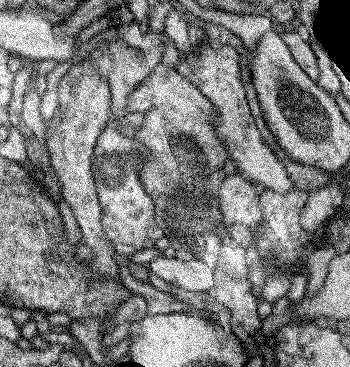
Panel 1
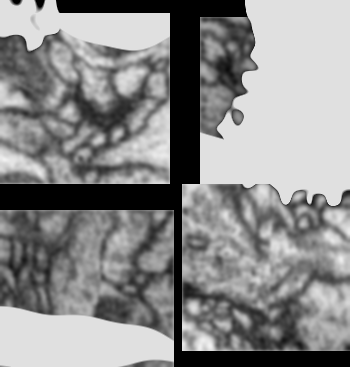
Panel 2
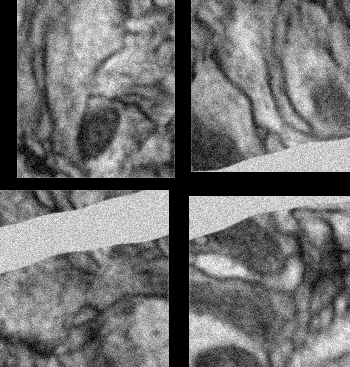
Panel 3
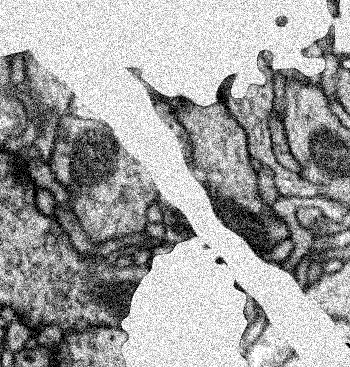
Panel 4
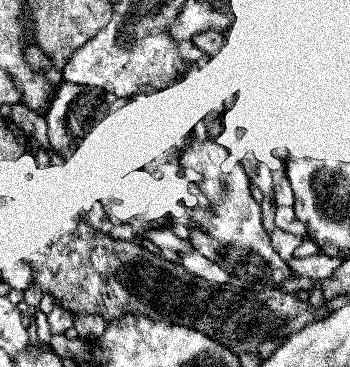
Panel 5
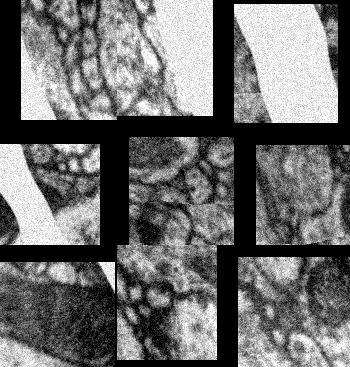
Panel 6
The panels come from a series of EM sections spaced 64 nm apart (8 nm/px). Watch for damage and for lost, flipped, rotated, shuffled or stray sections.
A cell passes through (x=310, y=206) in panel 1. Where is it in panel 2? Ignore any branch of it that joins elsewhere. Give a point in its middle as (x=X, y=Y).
(x=128, y=80)

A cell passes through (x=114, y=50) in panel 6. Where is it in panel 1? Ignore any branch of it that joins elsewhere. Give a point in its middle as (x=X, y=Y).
(x=304, y=117)

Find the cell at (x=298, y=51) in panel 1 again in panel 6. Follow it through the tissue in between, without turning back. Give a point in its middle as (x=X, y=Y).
(x=200, y=187)

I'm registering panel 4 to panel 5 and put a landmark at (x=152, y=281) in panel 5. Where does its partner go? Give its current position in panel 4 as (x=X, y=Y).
(x=120, y=293)

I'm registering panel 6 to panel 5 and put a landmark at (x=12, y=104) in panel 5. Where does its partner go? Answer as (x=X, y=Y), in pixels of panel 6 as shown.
(x=255, y=268)

